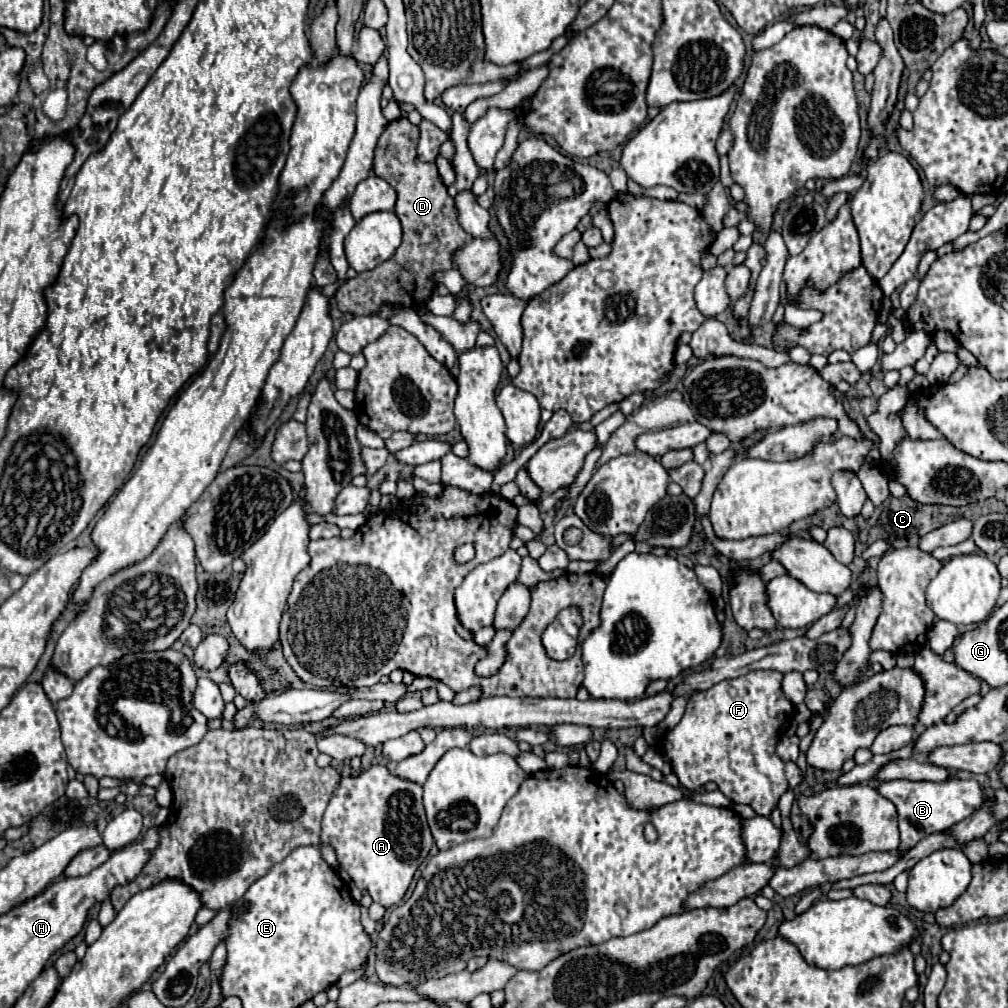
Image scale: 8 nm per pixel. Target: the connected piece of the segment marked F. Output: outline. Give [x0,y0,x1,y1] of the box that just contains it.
[662,669,794,817]

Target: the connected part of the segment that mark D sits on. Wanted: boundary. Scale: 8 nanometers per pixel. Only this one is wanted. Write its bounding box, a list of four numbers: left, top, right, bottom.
[336,117,470,315]

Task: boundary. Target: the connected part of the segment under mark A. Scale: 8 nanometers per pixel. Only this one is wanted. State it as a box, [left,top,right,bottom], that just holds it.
[320,765,434,907]

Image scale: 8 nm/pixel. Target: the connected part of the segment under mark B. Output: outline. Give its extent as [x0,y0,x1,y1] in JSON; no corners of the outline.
[878,779,982,857]

